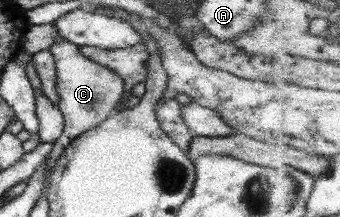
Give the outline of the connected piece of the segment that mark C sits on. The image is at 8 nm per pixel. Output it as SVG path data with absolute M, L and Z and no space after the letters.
M61 37L55 39L53 45L49 45L49 53L53 55L55 63L55 96L59 100L55 103L63 119L62 133L53 141L53 148L46 158L45 164L45 186L49 181L49 175L55 167L55 161L59 159L63 149L71 143L75 137L83 134L86 130L104 122L105 119L116 110L117 103L124 93L123 79L104 67L81 55L80 48L63 40Z

